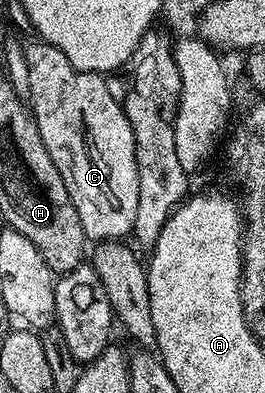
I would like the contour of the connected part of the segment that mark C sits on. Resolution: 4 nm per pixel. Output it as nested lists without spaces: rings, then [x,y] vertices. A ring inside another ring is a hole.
[[[44,41],[24,44],[31,93],[27,100],[33,120],[39,125],[39,137],[55,161],[55,169],[67,185],[67,193],[79,213],[83,233],[89,241],[121,241],[134,234],[136,210],[139,209],[140,181],[136,163],[135,133],[122,100],[111,97],[107,78],[95,71],[79,71],[57,47]]]

